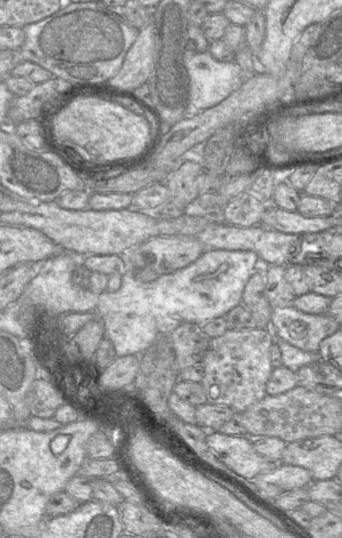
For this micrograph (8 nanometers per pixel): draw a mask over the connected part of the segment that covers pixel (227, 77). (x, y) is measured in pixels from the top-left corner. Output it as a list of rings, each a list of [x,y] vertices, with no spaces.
[[[185,49],[183,61],[190,79],[184,118],[216,106],[244,82],[241,68],[235,61],[219,61],[209,51],[197,53]]]

